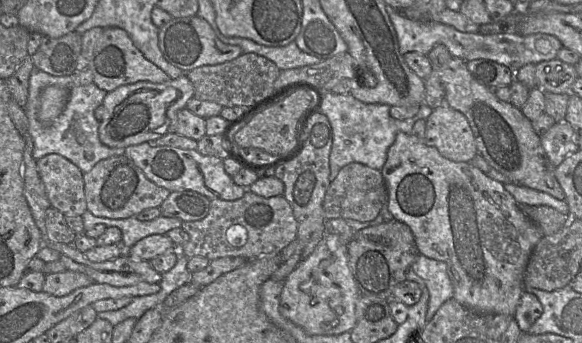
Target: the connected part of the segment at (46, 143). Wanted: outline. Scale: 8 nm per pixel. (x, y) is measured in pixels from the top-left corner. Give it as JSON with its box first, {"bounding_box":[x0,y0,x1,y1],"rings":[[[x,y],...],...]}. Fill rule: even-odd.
{"bounding_box":[24,69,125,174],"rings":[[[35,69],[29,78],[28,96],[24,110],[28,122],[28,131],[33,140],[33,158],[37,161],[48,154],[59,154],[70,160],[85,174],[89,172],[99,161],[124,154],[125,148],[111,148],[104,145],[98,134],[99,120],[95,117],[95,110],[102,105],[107,92],[98,88],[94,83],[80,86],[74,85],[75,74],[69,76],[53,76]],[[48,86],[58,86],[69,89],[69,98],[63,112],[50,125],[44,125],[38,118],[41,92]]]}

